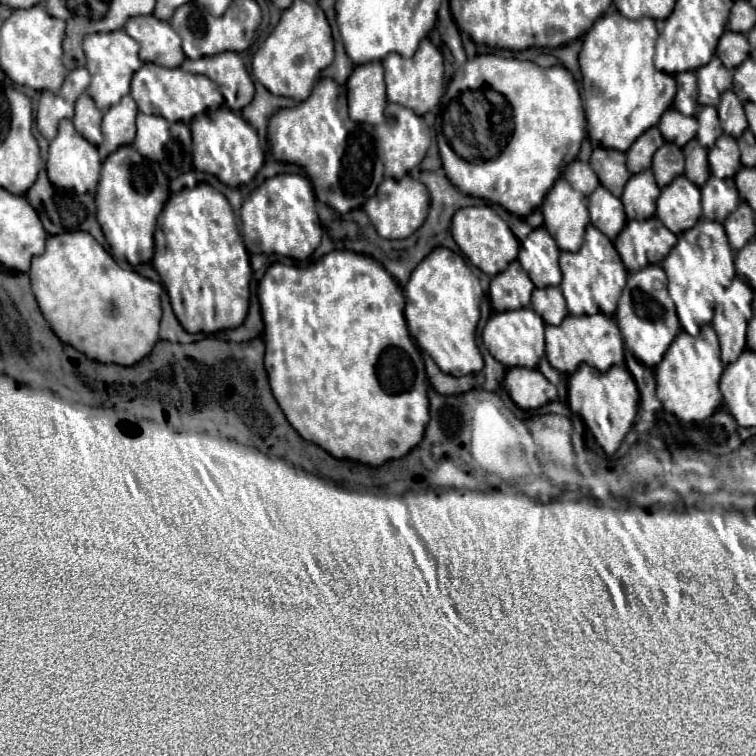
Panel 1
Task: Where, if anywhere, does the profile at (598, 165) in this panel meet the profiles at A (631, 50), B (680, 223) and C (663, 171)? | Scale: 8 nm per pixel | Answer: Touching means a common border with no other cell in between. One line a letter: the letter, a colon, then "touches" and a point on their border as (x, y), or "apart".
A: touches (610, 148)
B: apart
C: apart

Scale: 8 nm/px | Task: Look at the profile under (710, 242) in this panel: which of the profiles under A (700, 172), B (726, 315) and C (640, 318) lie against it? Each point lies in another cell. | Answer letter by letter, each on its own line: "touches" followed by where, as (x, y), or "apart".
A: apart
B: touches (729, 283)
C: touches (670, 296)

